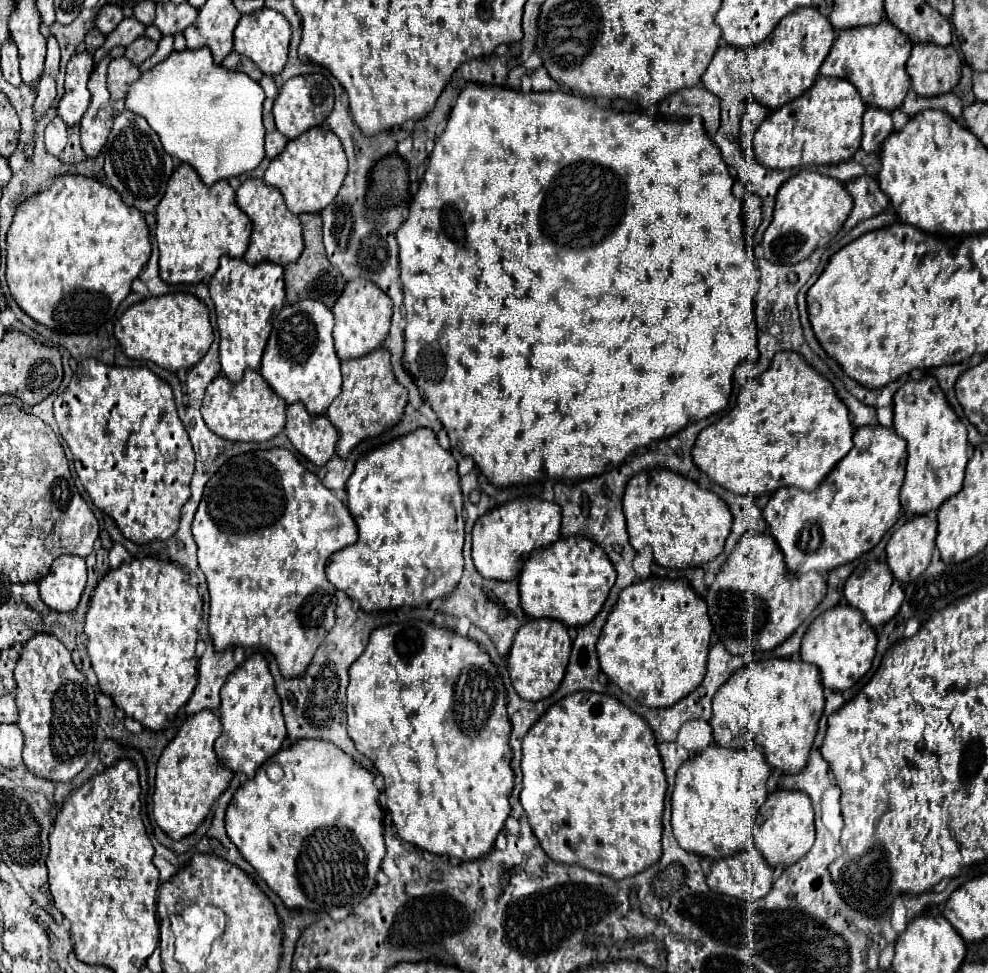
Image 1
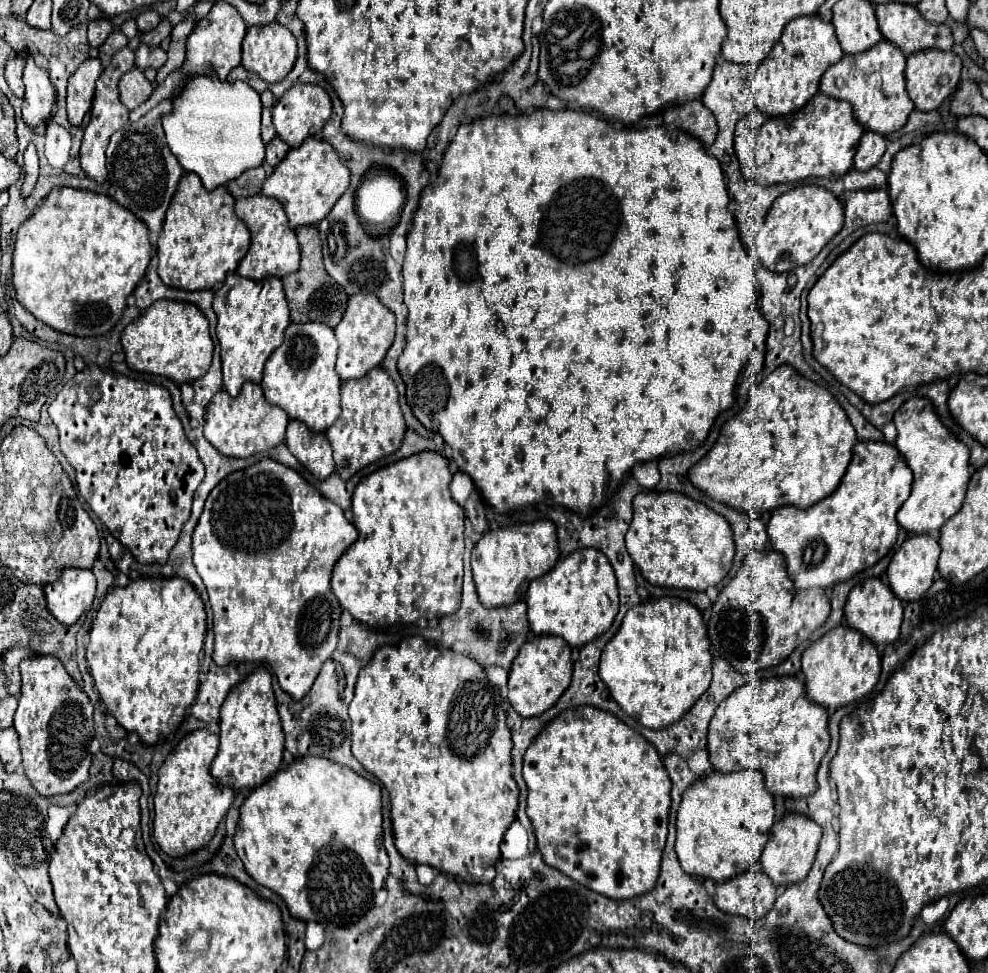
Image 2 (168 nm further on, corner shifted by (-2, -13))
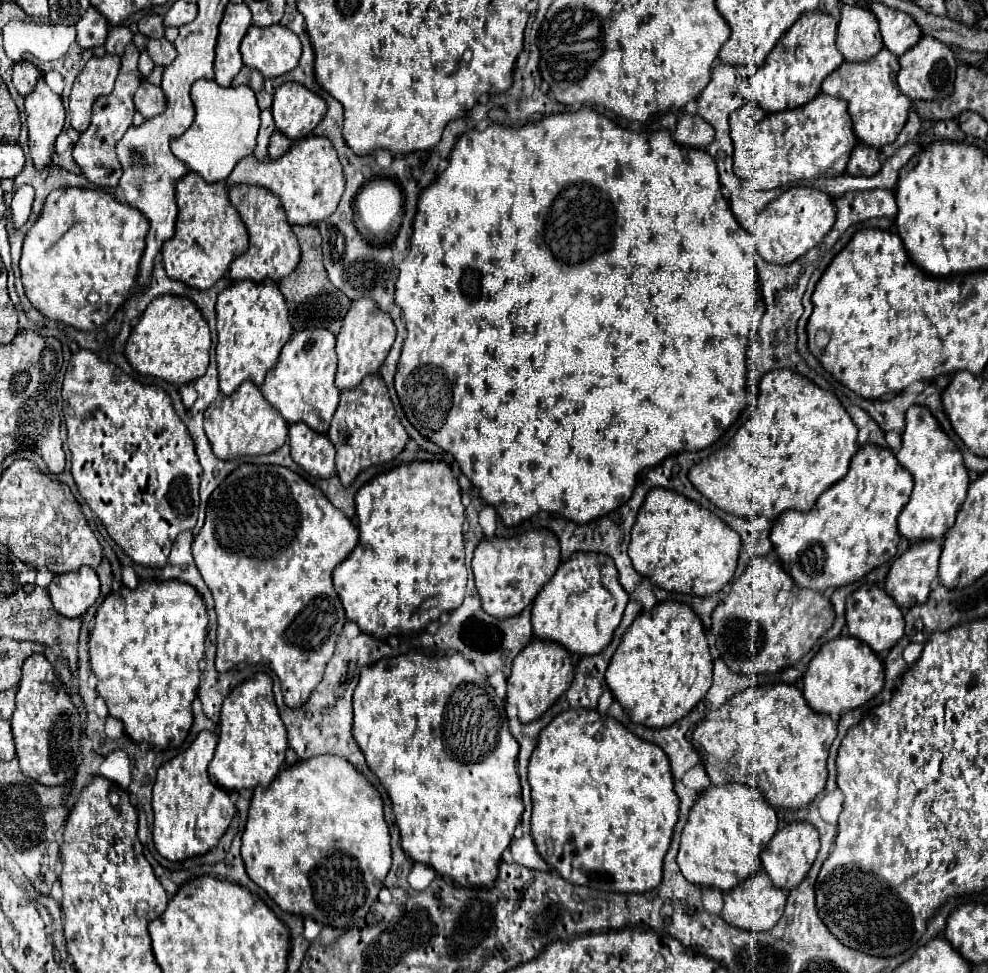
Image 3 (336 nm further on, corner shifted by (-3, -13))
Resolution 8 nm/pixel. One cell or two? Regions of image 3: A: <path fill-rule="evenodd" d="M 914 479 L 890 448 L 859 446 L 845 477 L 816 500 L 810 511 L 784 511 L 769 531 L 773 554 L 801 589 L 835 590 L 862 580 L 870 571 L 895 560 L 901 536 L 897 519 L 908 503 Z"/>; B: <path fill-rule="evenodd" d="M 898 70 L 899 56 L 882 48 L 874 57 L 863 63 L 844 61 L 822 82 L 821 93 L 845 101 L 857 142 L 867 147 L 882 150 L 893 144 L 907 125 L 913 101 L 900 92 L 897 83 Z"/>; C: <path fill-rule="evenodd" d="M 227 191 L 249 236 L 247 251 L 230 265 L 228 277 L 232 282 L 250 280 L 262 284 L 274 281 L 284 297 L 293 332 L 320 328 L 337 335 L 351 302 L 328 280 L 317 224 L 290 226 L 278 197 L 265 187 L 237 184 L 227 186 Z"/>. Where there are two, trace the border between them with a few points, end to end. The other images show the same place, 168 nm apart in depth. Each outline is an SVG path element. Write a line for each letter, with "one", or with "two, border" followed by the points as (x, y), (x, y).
A: one
B: one
C: two, border (292, 226), (291, 231), (298, 243), (300, 257), (294, 270), (284, 276), (277, 284)

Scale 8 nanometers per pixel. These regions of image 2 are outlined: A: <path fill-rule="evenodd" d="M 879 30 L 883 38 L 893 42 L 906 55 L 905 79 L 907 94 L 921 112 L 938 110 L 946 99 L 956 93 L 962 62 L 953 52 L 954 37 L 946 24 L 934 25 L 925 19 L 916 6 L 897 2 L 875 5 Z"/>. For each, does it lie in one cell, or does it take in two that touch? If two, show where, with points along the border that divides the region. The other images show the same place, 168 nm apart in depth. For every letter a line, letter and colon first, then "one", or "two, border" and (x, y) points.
A: two, border (951, 50), (929, 47), (917, 50), (906, 57)

